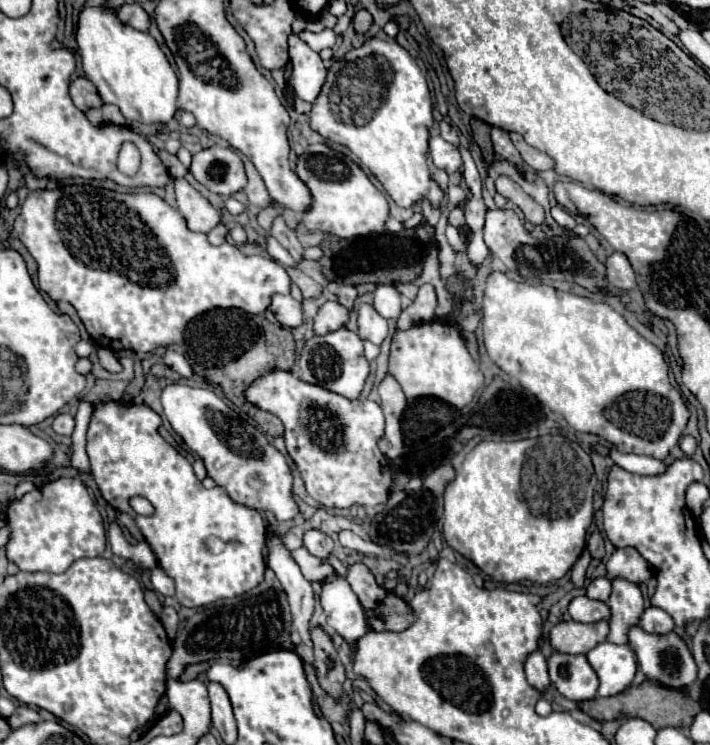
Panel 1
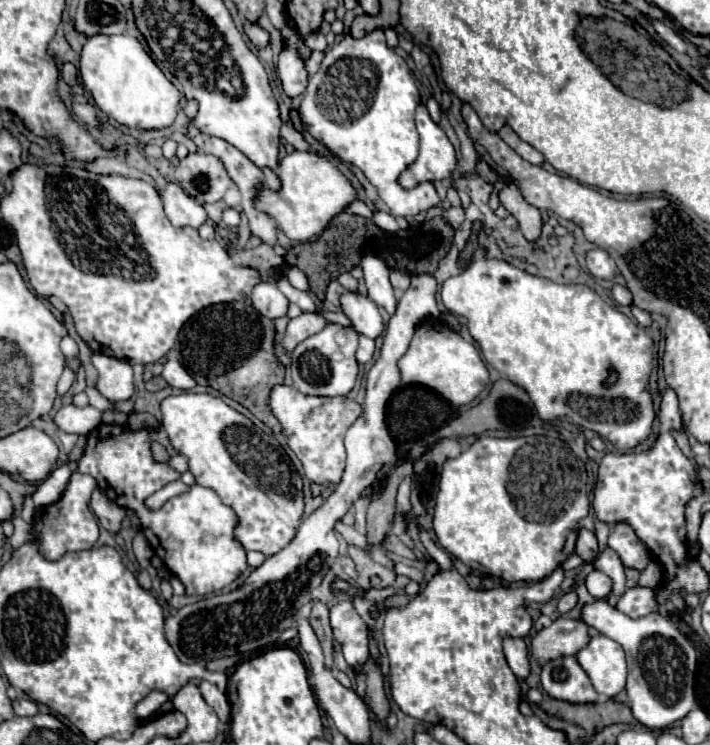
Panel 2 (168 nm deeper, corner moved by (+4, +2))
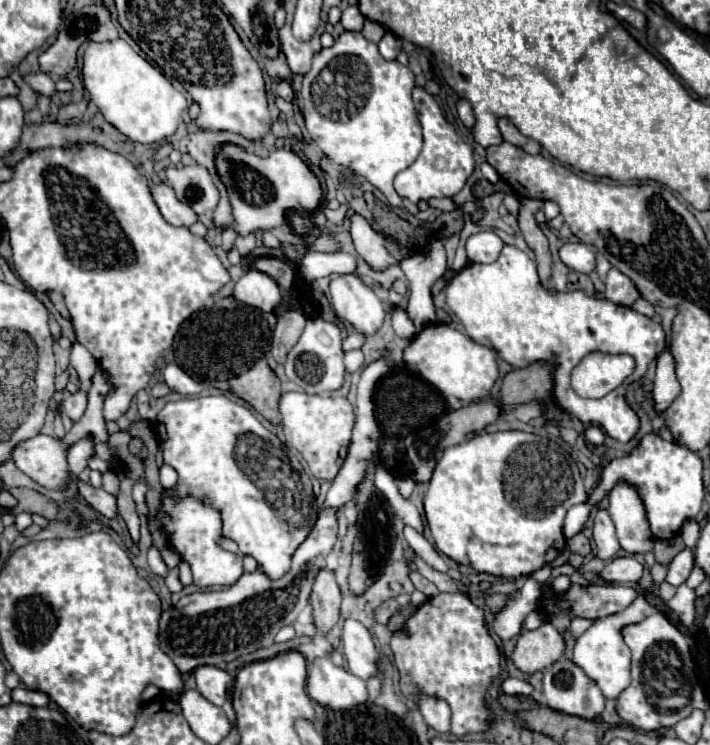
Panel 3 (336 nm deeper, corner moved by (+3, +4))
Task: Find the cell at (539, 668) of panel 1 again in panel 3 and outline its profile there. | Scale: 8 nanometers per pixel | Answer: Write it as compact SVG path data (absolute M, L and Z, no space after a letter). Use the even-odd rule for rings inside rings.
M545 564L527 578L527 582L517 590L517 596L509 598L509 602L499 612L495 612L493 630L501 640L515 638L521 632L527 614L531 614L539 606L541 590L537 582L547 582L549 578L551 578L551 566Z

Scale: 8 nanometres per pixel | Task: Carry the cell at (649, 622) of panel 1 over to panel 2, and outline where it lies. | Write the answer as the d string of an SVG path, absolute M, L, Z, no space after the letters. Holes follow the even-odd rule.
M628 588L616 608L630 618L642 618L652 612L658 612L658 602L652 588Z

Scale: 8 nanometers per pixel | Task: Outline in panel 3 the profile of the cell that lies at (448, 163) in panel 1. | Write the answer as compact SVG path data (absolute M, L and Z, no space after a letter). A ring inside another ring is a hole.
M417 86L413 90L413 102L415 102L415 110L419 114L419 122L423 126L423 150L409 168L405 168L403 172L399 172L395 176L395 190L401 198L409 198L415 204L419 200L455 196L455 194L459 194L459 190L465 186L467 178L475 170L473 148L457 136L455 128L443 118L439 104L425 88Z

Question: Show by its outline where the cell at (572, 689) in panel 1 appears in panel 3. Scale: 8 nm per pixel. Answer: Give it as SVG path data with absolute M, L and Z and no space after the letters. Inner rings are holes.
M561 658L547 670L543 670L543 706L569 714L569 716L579 716L587 722L595 722L601 718L605 710L605 698L599 690L599 686L579 668L575 666L569 658Z

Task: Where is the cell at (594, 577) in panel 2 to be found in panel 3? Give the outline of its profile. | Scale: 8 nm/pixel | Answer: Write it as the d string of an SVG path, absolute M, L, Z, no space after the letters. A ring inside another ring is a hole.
M617 556L601 570L601 576L607 582L639 582L643 576L643 564L633 556Z

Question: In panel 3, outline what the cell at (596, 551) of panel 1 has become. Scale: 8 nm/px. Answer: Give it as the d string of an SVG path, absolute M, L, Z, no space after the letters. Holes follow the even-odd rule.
M583 532L575 534L573 538L569 538L569 546L571 546L571 552L577 552L581 556L587 556L591 552L591 542Z

